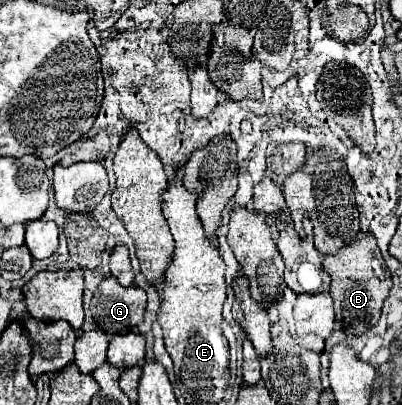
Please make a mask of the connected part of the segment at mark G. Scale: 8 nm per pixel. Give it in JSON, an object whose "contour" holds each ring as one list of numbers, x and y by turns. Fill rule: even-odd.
{"contour":[[114,276,100,282,92,298,92,316,106,334,132,332,144,318,146,292,138,286,124,288]]}

